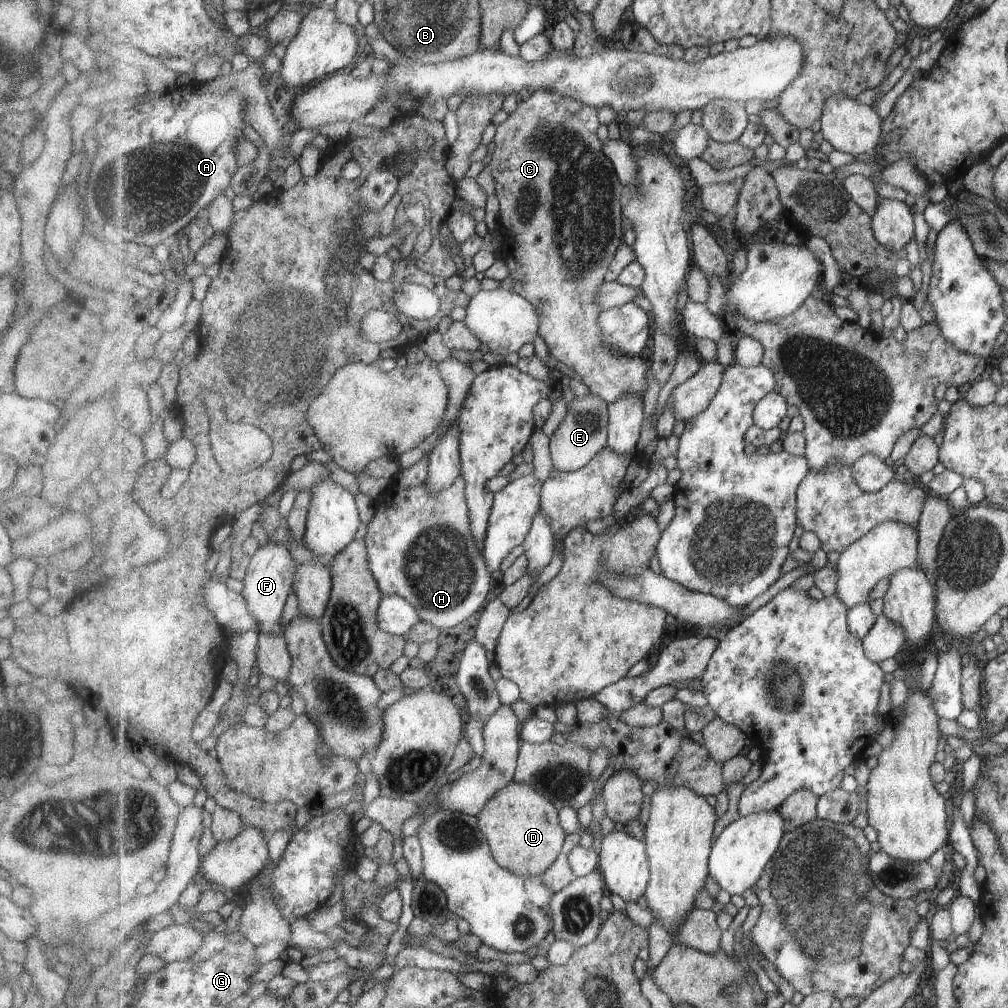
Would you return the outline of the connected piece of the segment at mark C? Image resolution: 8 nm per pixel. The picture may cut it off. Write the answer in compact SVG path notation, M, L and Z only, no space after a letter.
M541 90L533 93L525 102L521 101L517 110L508 116L499 127L496 128L496 136L490 148L488 163L493 177L496 179L496 196L500 204L500 218L499 223L505 226L507 238L511 238L511 244L505 246L513 246L503 250L505 252L505 260L509 264L509 277L500 282L500 288L522 295L530 304L536 306L536 312L540 316L540 337L548 346L550 354L557 359L557 361L565 364L571 368L582 382L589 388L590 393L599 396L608 404L615 403L623 396L629 394L643 397L648 390L648 372L647 364L639 357L631 357L621 355L620 353L613 353L608 345L604 344L603 333L599 324L599 318L603 310L599 306L599 301L596 300L597 292L600 290L600 285L604 284L605 276L608 274L608 269L613 263L613 258L616 256L617 250L623 244L623 233L626 226L626 221L623 219L623 209L627 199L627 188L620 182L617 177L616 169L613 167L612 161L603 153L603 146L597 130L599 130L599 114L597 110L582 104L579 100L574 100L572 97L562 96L559 93L552 91Z

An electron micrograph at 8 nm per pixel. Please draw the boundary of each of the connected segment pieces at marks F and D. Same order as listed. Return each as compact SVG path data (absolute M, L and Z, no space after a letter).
M271 539L251 558L243 580L243 597L250 608L251 615L258 623L259 632L284 635L286 626L283 614L289 596L294 592L294 577L299 565L287 545L275 543Z
M514 781L503 788L477 816L488 838L496 862L521 877L541 877L559 858L567 833L561 827L558 809L552 801L529 784Z

